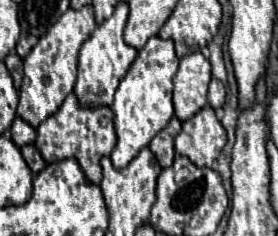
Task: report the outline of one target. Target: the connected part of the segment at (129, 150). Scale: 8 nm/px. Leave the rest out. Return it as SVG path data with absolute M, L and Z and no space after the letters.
M152 37L144 49L138 51L136 61L132 63L128 75L116 89L112 103L114 111L114 129L118 135L118 145L112 151L110 159L116 169L124 169L150 141L162 131L174 117L172 107L172 77L178 71L178 57L174 53L174 43L160 37Z

